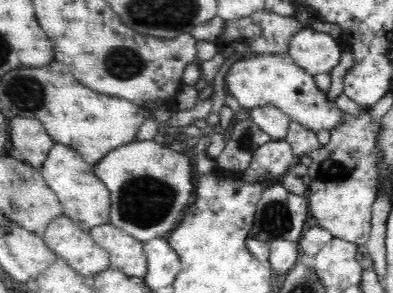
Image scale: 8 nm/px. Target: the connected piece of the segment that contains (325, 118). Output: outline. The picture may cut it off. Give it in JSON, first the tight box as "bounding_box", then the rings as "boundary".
{"bounding_box":[224,52,341,133],"boundary":[[[288,52],[257,53],[252,57],[233,61],[224,76],[224,85],[242,108],[250,110],[265,104],[275,105],[292,121],[301,123],[314,133],[329,131],[341,121],[340,111],[334,100],[327,99],[327,91],[321,91],[314,82],[313,75],[299,67]]]}

